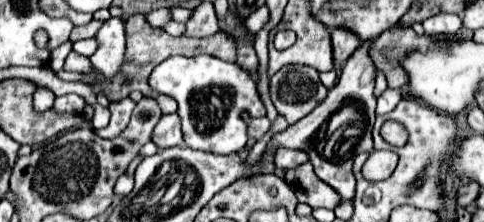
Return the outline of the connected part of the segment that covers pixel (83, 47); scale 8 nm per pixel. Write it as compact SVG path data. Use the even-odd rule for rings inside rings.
M86 39L86 41L76 41L74 43L74 51L82 53L86 57L90 57L96 51L96 39Z

